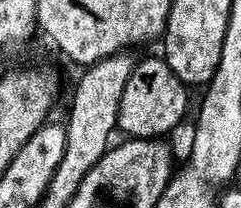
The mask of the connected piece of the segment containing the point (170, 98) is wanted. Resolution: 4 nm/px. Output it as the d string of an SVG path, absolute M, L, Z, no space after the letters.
M161 57L155 59L139 58L132 69L132 77L128 77L128 85L124 85L124 93L120 96L120 113L118 114L117 130L123 131L122 135L129 138L157 139L169 136L169 131L174 131L182 123L186 115L186 106L189 105L188 88L185 83L168 69L166 60Z

